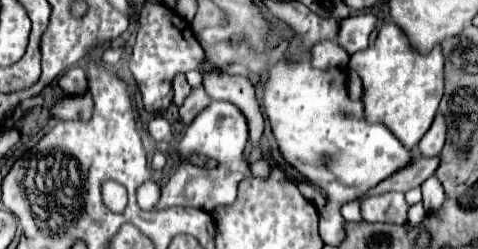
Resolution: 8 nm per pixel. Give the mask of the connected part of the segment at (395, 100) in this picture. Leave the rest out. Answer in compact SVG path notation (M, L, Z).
M386 20L374 40L374 46L352 54L350 68L358 72L364 84L364 110L368 122L382 122L410 150L428 132L438 102L444 94L444 54L434 46L428 54L418 54L398 24Z

